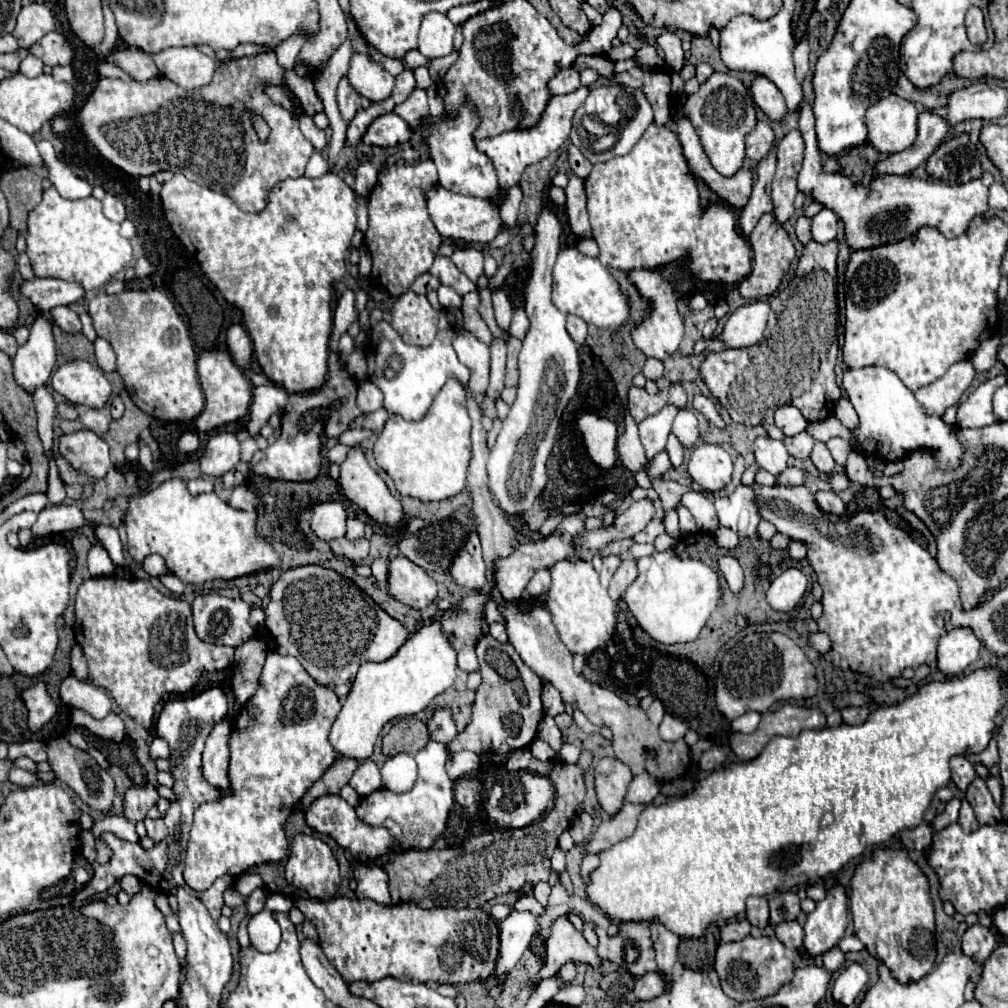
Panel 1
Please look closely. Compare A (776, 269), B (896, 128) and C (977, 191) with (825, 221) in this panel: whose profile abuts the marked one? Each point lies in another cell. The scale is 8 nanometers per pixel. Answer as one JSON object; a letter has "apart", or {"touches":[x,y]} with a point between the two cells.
{"A":"apart","B":"apart","C":{"touches":[832,211]}}

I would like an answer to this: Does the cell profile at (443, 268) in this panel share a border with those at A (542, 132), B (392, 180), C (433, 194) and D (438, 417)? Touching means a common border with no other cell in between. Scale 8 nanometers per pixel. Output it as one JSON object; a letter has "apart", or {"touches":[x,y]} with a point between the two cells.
{"A":"apart","B":{"touches":[432,263]},"C":"apart","D":"apart"}

